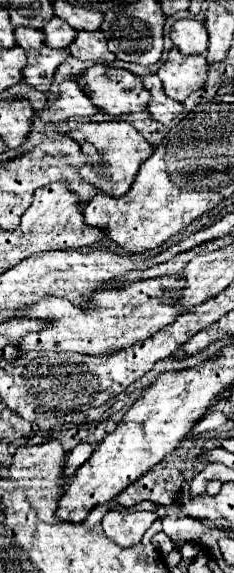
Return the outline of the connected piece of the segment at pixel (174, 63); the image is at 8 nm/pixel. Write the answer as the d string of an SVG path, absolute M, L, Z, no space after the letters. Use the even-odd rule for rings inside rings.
M177 48L167 52L167 60L157 70L163 82L165 94L177 102L183 102L193 90L201 88L207 78L207 60L199 56L183 56Z

